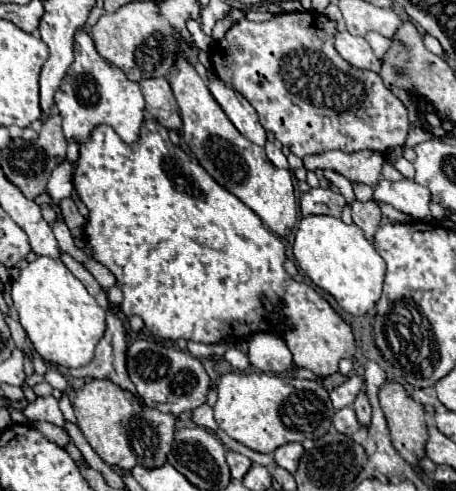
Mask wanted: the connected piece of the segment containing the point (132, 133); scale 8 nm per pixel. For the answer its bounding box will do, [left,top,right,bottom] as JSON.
[55,30,145,144]

